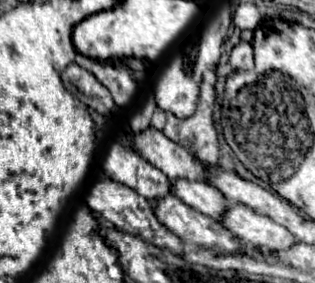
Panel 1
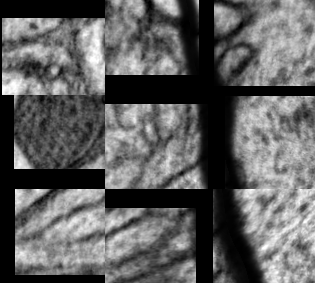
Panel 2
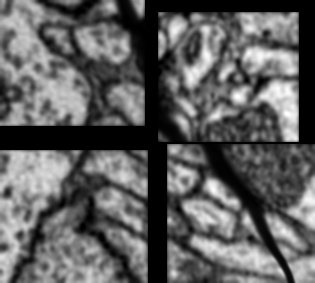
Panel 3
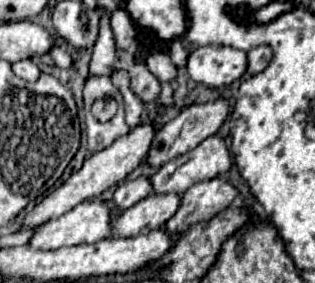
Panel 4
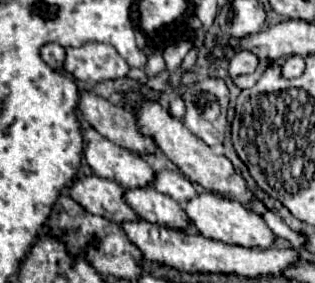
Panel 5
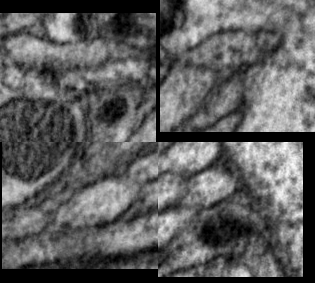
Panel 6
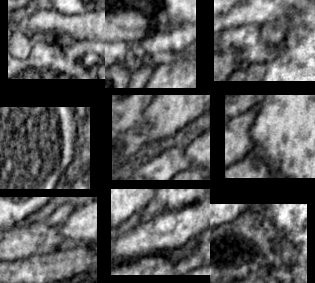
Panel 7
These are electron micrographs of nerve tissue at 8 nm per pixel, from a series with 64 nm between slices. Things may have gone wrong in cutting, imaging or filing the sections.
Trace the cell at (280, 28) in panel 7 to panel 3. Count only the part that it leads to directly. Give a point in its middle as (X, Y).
(59, 38)

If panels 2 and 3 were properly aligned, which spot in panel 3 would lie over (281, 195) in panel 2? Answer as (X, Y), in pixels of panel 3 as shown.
(18, 195)

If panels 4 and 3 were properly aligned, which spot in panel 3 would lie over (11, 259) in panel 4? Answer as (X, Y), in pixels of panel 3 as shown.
(304, 265)

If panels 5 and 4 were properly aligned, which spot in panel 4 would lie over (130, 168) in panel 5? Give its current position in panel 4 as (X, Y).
(184, 168)

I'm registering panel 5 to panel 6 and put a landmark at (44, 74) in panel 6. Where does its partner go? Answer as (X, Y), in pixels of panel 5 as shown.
(268, 61)

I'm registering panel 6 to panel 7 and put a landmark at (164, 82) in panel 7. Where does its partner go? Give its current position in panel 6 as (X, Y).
(180, 79)

